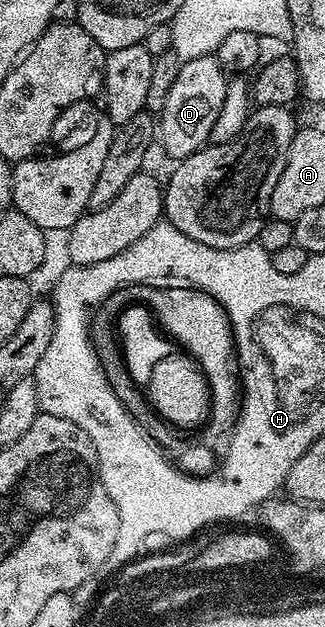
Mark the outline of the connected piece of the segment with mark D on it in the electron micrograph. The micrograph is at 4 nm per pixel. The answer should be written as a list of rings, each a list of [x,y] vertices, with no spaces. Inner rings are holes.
[[[217,55],[192,58],[183,63],[156,124],[157,139],[162,142],[171,161],[183,160],[209,141],[220,106],[224,106],[224,98],[228,95],[226,79],[228,73]]]

